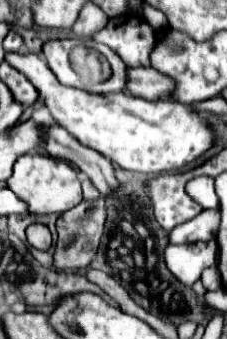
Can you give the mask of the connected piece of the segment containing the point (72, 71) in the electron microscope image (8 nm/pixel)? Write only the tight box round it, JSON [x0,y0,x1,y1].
[43,39,127,95]

